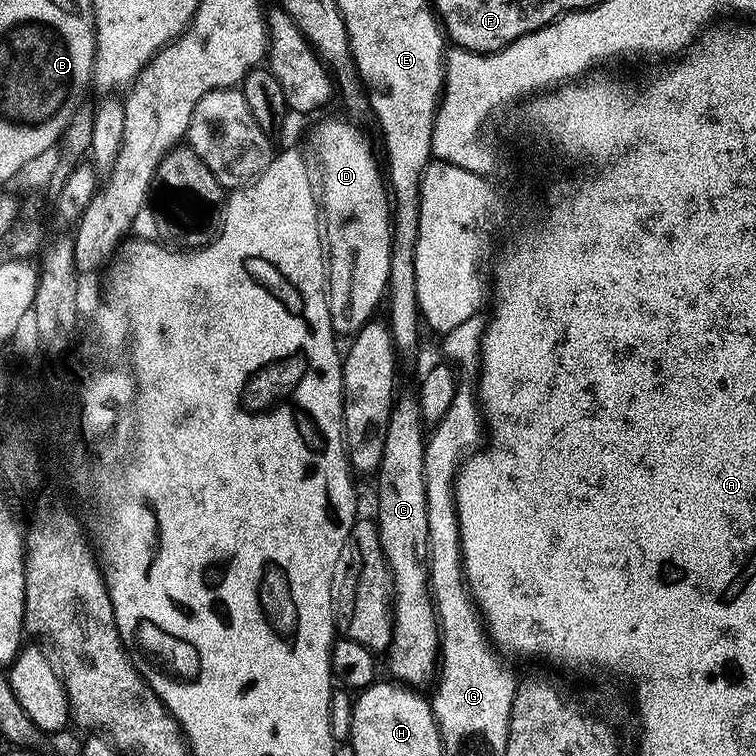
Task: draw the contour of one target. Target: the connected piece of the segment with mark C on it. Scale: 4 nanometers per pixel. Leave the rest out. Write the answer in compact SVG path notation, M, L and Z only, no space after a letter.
M401 395L399 399L392 405L392 413L390 414L390 422L386 426L386 438L382 446L382 458L380 459L379 468L375 469L376 476L376 513L374 519L376 529L378 530L378 538L380 545L384 551L384 563L388 565L390 573L390 608L392 604L392 641L388 644L388 672L393 681L399 682L404 686L420 686L416 684L433 683L434 677L438 672L438 657L441 655L441 634L440 621L436 615L436 606L432 602L432 590L428 587L428 566L426 563L426 541L428 539L428 507L426 506L426 478L424 477L424 446L426 443L426 424L421 419L420 401L415 395Z

